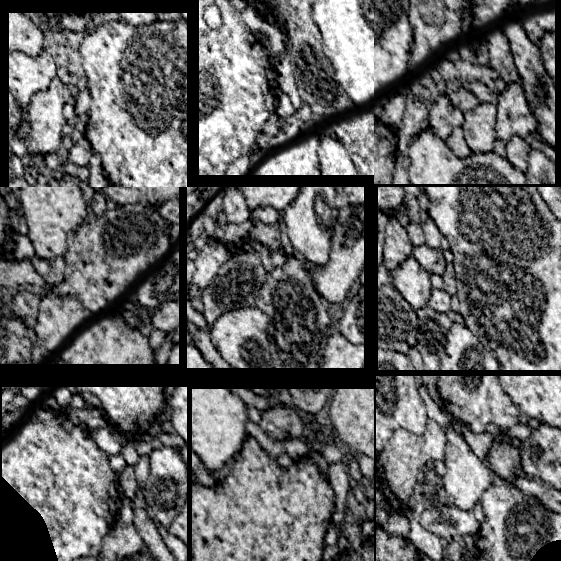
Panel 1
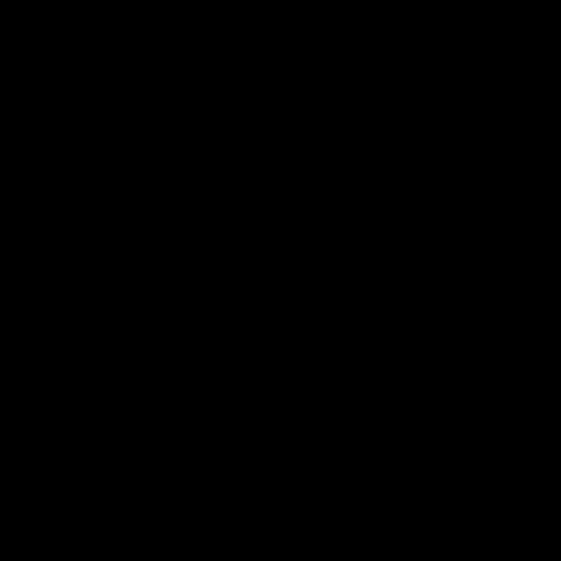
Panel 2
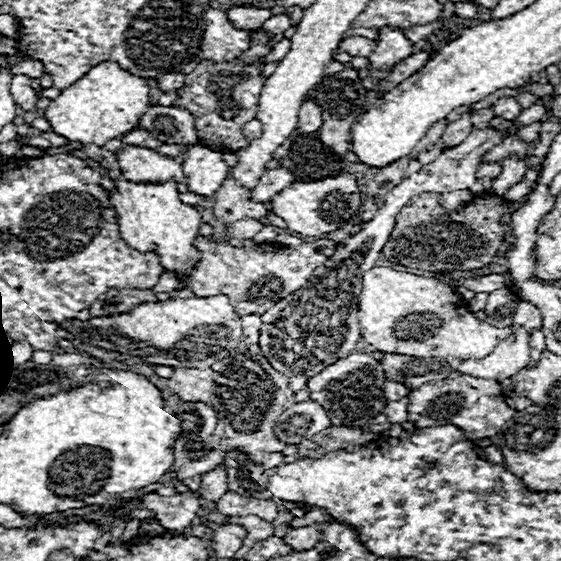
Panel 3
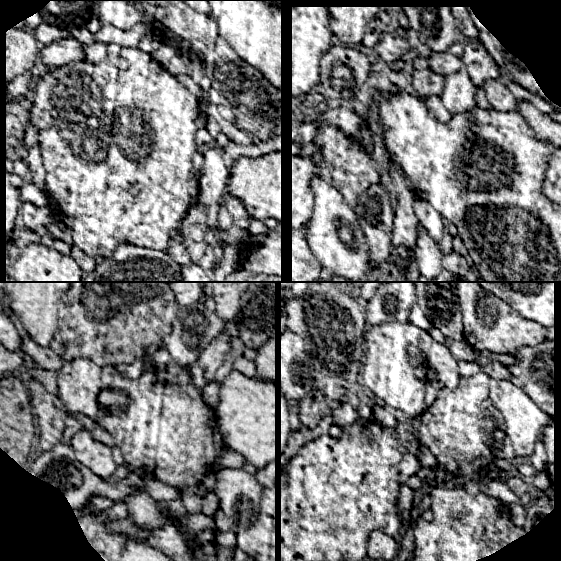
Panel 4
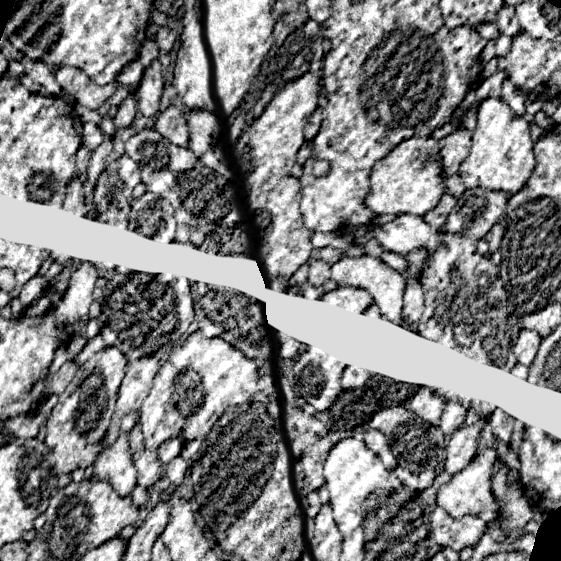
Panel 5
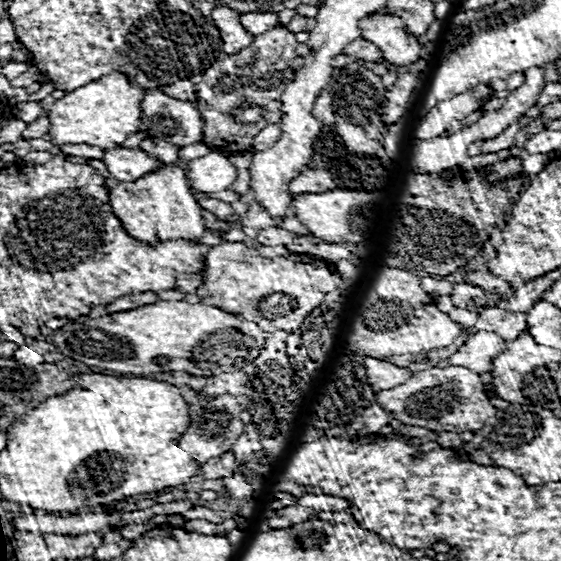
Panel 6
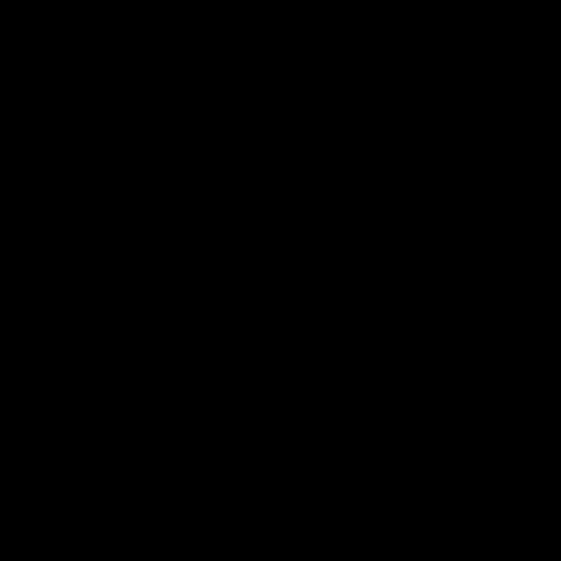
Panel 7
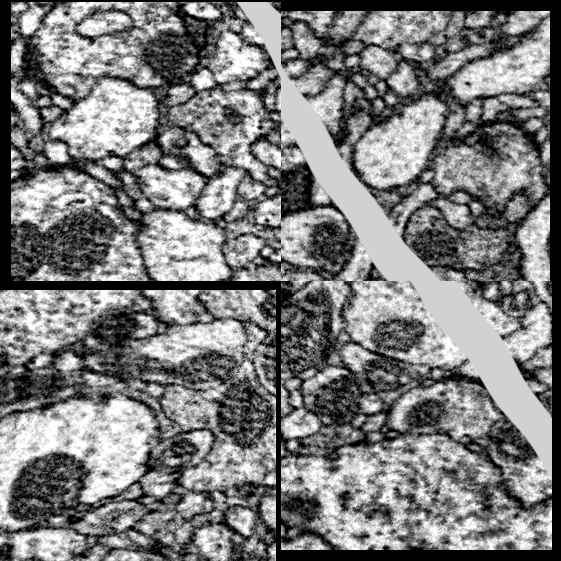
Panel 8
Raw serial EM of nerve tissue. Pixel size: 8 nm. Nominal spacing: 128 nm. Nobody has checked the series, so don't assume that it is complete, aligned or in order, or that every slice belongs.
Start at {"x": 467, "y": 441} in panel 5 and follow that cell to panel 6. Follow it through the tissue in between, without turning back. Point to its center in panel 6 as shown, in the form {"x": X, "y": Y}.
{"x": 364, "y": 49}

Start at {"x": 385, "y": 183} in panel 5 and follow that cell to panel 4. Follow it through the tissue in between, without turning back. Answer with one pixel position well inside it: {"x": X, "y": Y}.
{"x": 273, "y": 186}

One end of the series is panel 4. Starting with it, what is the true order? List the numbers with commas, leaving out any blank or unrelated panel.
4, 1, 8, 3, 6, 5

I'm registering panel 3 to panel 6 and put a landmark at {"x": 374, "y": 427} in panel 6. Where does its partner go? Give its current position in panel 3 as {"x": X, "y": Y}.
{"x": 394, "y": 433}

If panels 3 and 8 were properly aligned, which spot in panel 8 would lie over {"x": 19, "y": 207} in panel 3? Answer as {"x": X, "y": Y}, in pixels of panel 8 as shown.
{"x": 24, "y": 226}

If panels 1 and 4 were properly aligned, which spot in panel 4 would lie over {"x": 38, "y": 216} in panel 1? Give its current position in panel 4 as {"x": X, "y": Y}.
{"x": 23, "y": 298}

